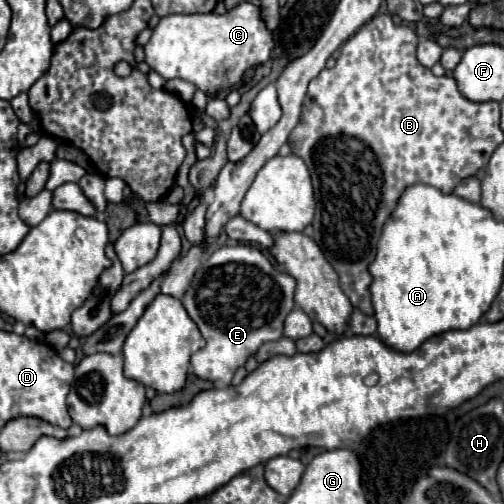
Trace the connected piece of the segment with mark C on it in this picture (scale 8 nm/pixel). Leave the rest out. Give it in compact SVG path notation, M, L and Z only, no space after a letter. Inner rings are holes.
M242 1L224 15L212 11L162 17L144 45L144 53L146 63L164 79L180 77L202 91L218 91L238 83L244 71L264 65L270 59L272 47L272 31L262 21L260 9L250 1Z

